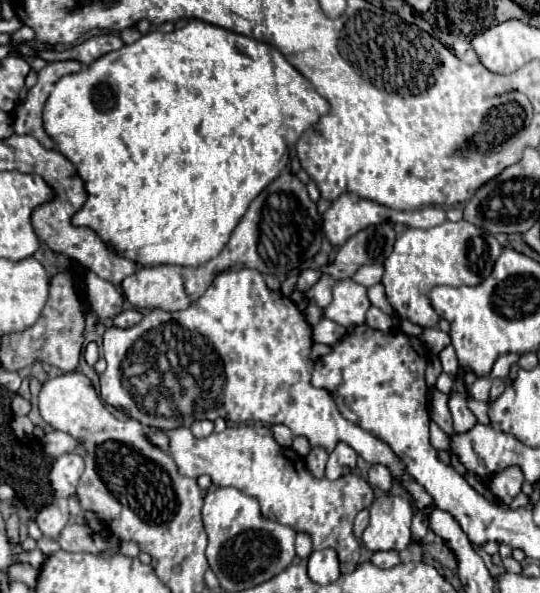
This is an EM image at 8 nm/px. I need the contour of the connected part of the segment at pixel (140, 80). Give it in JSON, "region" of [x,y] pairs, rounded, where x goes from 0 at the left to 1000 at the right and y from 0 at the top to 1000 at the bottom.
{"region":[[[354,32],[343,46],[335,46],[335,49],[324,49],[324,52],[317,52],[317,56],[298,56],[298,52],[280,52],[280,56],[272,56],[272,59],[265,59],[257,69],[250,69],[250,73],[243,73],[243,76],[228,76],[220,86],[209,86],[209,89],[198,89],[194,96],[187,96],[187,99],[180,99],[172,110],[161,110],[161,113],[154,113],[146,123],[135,123],[135,126],[120,126],[113,137],[106,137],[106,143],[98,147],[98,153],[94,153],[94,160],[91,160],[91,167],[87,167],[87,174],[83,174],[83,187],[80,187],[80,207],[83,207],[83,221],[91,224],[91,231],[106,241],[106,251],[143,282],[143,292],[150,295],[150,302],[157,305],[157,319],[161,319],[161,329],[165,329],[165,336],[161,336],[161,342],[150,349],[150,356],[143,356],[143,363],[135,366],[135,379],[143,379],[143,383],[165,383],[165,386],[172,386],[217,430],[224,430],[224,433],[235,433],[235,437],[246,437],[246,440],[254,440],[254,447],[261,447],[261,450],[283,450],[283,447],[350,447],[350,450],[365,450],[365,447],[376,447],[376,444],[383,444],[383,440],[391,440],[391,437],[398,437],[413,420],[417,420],[417,413],[420,413],[420,406],[424,406],[424,400],[428,400],[428,393],[431,393],[431,386],[439,383],[439,376],[446,373],[446,366],[454,363],[454,356],[457,356],[457,349],[461,349],[461,342],[498,312],[498,309],[506,309],[513,298],[517,298],[517,292],[531,282],[531,275],[535,275],[535,255],[539,255],[539,248],[546,245],[546,238],[557,231],[557,224],[565,221],[565,218],[572,218],[576,211],[583,211],[598,194],[606,194],[606,187],[609,187],[609,174],[606,174],[606,167],[602,164],[594,164],[587,153],[583,153],[583,147],[576,143],[576,137],[572,133],[565,133],[539,106],[531,106],[531,99],[506,79],[506,76],[498,76],[498,73],[487,73],[487,69],[476,69],[476,66],[465,66],[465,62],[454,62],[454,59],[443,59],[443,56],[431,56],[431,52],[424,52],[424,49],[413,49],[413,46],[402,46],[402,42],[387,42],[387,39],[380,39],[380,35],[365,35],[365,32]]]}

